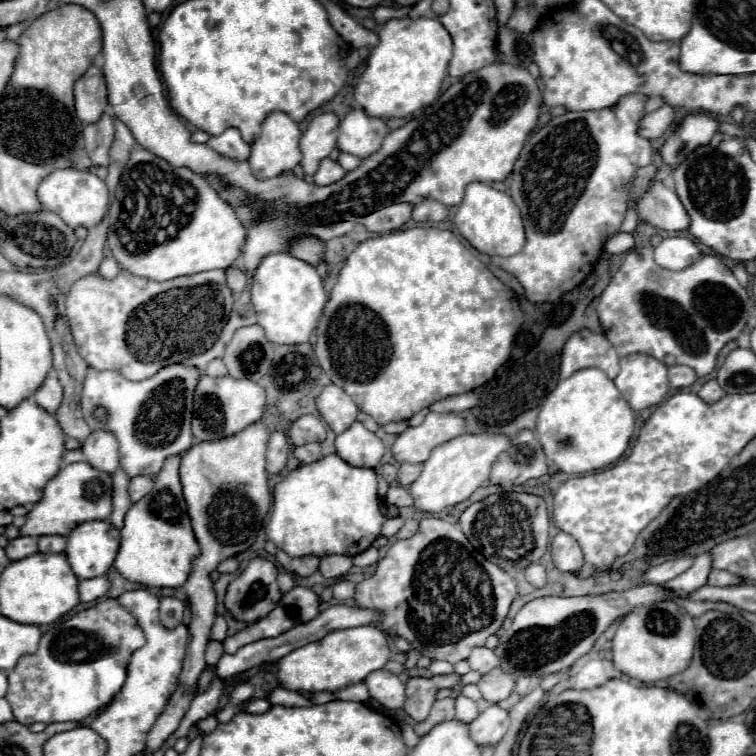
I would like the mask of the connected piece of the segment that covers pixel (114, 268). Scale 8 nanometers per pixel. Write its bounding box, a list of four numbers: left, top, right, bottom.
[100,257,120,279]

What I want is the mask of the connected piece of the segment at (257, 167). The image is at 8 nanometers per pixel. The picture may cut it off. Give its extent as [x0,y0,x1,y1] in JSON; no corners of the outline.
[248,111,300,179]

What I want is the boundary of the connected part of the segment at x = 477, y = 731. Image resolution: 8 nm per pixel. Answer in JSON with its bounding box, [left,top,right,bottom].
[470,705,508,747]

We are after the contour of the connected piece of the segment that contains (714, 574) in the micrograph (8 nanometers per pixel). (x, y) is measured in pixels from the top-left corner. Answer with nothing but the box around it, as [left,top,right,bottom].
[706,571,740,587]

